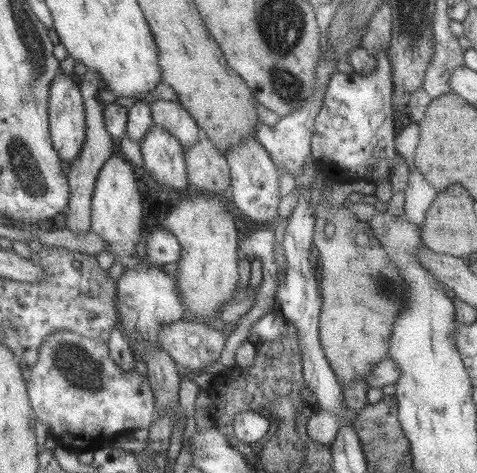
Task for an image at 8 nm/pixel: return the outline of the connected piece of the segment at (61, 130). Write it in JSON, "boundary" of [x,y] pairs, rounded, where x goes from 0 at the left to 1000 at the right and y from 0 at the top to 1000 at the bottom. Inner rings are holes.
{"boundary":[[[124,152],[109,169],[101,203],[103,283],[107,307],[119,319],[124,340],[132,345],[128,359],[140,362],[147,347],[153,345],[157,328],[174,311],[174,294],[178,294],[178,228],[170,197],[166,197],[164,171],[155,159],[140,163],[130,152]]]}

